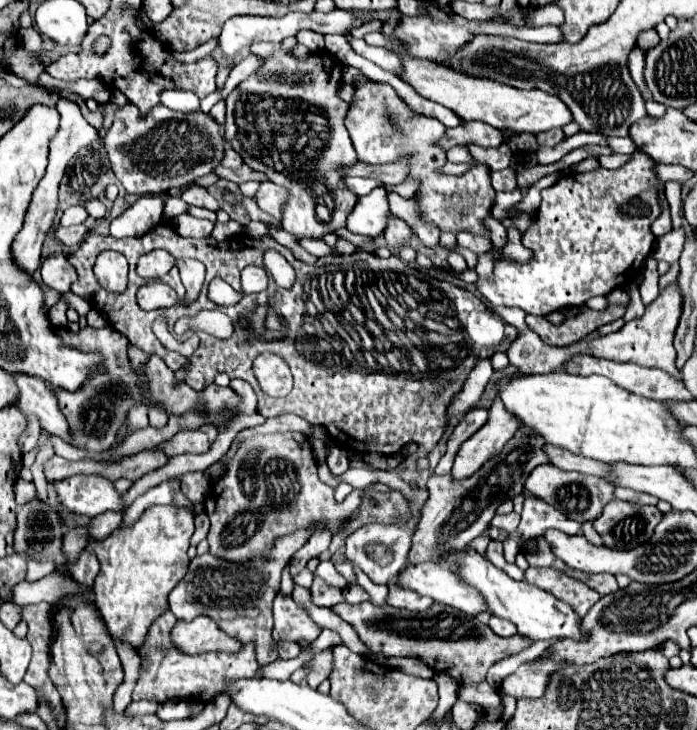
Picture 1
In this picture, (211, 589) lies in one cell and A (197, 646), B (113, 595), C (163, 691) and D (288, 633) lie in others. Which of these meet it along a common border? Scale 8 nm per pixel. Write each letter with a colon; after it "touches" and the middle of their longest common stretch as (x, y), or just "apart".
A: touches (216, 624)
B: touches (177, 584)
C: touches (253, 652)
D: touches (273, 617)

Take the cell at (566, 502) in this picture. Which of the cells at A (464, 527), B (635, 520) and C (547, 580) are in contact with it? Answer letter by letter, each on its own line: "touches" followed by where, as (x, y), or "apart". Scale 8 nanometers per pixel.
A: touches (530, 473)
B: touches (603, 509)
C: apart

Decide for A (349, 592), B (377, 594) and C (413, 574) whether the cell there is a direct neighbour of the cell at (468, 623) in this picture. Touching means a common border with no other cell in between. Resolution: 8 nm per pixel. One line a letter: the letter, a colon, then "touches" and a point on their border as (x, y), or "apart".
A: touches (355, 603)
B: touches (376, 604)
C: touches (454, 608)

